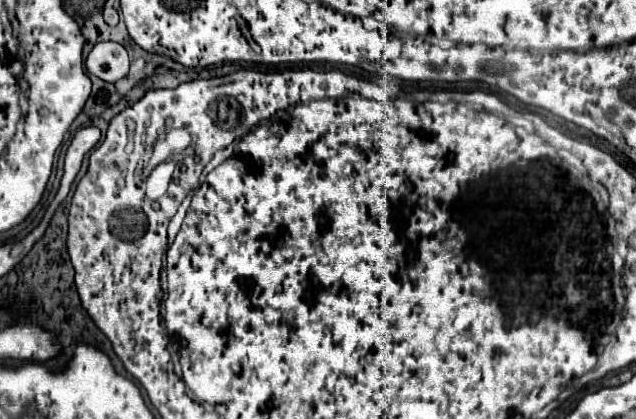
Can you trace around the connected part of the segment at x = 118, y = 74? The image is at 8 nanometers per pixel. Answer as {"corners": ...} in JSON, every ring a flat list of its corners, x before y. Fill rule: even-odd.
{"corners":[[106,41,96,43,84,61,90,75,100,77,106,83,116,83,128,73,128,53,120,43]]}

